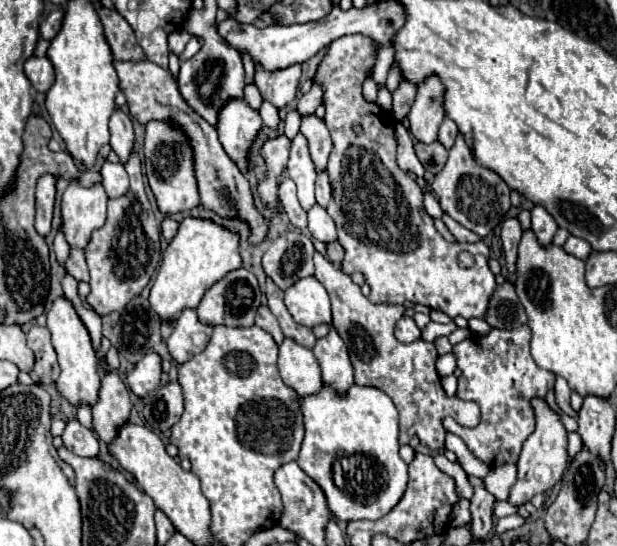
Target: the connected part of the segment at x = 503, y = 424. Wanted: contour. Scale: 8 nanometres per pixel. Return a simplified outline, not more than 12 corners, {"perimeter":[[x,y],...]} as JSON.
{"perimeter":[[492,328],[455,345],[456,396],[482,422],[444,428],[486,466],[516,464],[530,400],[556,380],[530,330]]}

